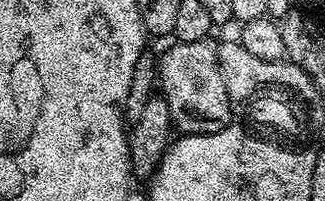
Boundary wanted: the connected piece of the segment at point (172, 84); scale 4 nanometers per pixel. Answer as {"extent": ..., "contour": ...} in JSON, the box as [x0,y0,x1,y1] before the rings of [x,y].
{"extent":[159,40,234,134],"contour":[[[211,40],[182,43],[176,41],[160,57],[160,89],[159,92],[166,99],[166,107],[170,107],[173,126],[181,134],[189,133],[217,133],[226,126],[233,124],[234,114],[230,99],[227,98],[226,83],[218,63],[218,48],[211,45]]]}

